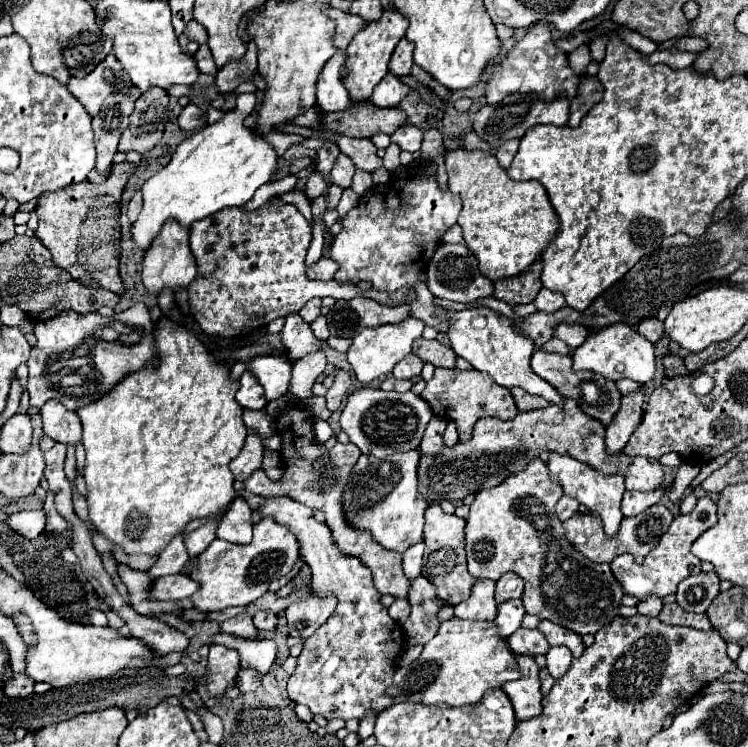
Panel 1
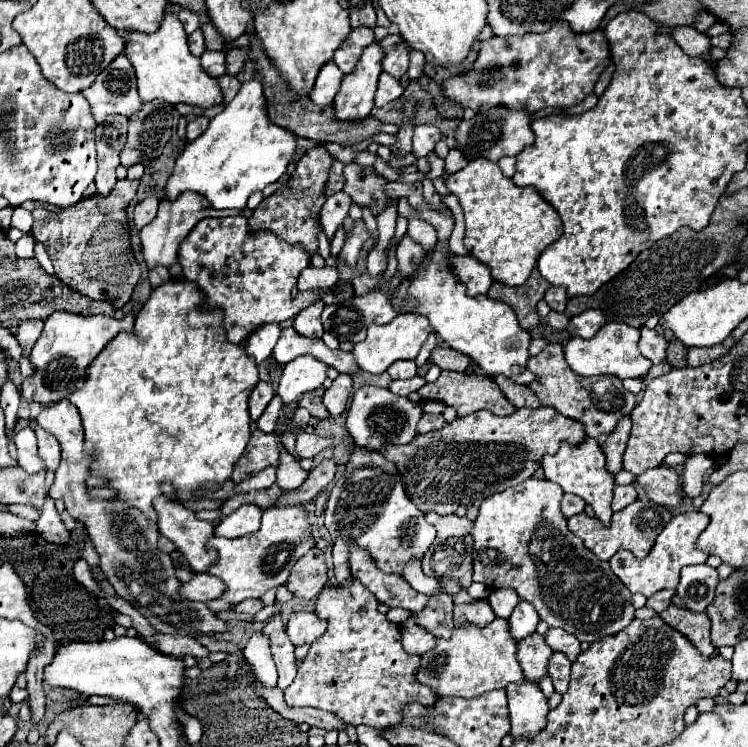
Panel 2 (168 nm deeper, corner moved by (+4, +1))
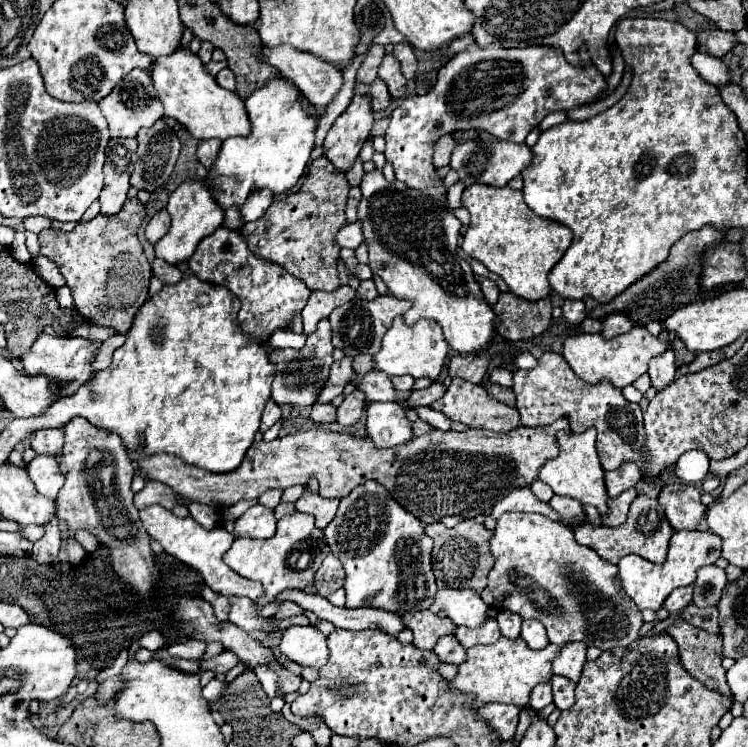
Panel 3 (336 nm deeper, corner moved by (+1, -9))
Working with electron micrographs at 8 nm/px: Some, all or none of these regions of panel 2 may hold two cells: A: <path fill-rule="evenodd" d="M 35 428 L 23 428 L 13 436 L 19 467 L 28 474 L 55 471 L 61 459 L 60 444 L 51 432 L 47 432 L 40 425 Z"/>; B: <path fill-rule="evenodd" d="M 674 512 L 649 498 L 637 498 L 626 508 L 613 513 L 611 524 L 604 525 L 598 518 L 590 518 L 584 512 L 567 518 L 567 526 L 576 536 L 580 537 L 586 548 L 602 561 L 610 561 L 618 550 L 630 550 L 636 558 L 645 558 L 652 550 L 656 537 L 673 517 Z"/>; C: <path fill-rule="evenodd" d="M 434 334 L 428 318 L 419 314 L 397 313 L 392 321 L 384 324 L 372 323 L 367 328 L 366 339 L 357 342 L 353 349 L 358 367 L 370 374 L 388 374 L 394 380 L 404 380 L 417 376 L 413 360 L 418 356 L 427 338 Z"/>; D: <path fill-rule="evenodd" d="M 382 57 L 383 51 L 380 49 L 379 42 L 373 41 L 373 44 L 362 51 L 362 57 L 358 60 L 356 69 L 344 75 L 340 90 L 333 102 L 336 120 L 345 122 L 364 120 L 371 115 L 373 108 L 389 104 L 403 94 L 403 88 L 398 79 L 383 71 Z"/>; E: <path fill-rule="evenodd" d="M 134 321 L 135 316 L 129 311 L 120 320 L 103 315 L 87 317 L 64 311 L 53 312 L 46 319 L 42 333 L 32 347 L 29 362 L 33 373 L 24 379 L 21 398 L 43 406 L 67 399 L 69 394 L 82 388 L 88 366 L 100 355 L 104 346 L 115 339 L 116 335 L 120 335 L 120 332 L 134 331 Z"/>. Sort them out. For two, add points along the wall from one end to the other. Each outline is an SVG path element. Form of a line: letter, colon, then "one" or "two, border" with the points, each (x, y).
A: two, border (35, 430), (38, 456), (46, 469)
B: one
C: two, border (412, 360), (396, 360), (387, 368), (387, 371)
D: two, border (382, 70), (379, 73), (374, 92), (375, 106)
E: one

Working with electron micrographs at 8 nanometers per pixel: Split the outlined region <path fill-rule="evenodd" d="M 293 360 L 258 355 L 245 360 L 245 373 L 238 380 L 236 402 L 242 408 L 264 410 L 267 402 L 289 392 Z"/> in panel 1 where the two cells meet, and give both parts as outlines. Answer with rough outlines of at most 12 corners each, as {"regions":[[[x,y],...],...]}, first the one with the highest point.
{"regions":[[[274,355],[245,360],[267,402],[289,392],[293,360]],[[250,372],[238,380],[235,399],[242,408],[264,410],[263,388]]]}

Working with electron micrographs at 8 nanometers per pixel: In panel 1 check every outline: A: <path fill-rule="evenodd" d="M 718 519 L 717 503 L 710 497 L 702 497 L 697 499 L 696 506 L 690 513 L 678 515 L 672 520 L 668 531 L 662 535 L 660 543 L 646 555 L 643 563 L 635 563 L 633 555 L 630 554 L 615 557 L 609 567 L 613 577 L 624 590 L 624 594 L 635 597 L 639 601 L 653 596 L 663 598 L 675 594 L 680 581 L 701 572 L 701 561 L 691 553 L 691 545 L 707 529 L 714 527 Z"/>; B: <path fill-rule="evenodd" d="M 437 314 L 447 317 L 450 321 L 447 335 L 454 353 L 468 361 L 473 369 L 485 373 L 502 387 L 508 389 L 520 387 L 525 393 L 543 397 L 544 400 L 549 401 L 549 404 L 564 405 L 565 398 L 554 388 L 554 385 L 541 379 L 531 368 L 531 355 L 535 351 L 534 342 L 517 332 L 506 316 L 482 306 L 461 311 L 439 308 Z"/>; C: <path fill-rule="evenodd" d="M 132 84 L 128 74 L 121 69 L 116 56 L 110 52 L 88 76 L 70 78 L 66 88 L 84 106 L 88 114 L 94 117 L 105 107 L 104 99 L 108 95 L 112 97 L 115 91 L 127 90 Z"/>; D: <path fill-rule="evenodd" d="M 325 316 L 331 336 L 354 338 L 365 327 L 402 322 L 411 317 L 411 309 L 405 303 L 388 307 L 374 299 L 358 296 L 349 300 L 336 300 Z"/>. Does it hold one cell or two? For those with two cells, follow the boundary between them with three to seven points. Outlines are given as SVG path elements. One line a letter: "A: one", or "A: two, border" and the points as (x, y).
A: one
B: one
C: one
D: one

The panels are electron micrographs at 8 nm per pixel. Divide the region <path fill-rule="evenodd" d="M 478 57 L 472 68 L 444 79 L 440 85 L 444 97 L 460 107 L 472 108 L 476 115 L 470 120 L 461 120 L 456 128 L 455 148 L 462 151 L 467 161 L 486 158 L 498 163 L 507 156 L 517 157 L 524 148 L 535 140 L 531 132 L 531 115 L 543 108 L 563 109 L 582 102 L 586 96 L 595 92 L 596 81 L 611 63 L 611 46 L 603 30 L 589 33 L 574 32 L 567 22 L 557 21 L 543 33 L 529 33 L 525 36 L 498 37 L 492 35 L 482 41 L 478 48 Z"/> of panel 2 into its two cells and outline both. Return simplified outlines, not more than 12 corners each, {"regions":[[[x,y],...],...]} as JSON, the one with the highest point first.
{"regions":[[[603,30],[482,41],[444,97],[534,114],[595,92]],[[504,106],[456,128],[467,161],[498,163],[535,140],[531,114]]]}

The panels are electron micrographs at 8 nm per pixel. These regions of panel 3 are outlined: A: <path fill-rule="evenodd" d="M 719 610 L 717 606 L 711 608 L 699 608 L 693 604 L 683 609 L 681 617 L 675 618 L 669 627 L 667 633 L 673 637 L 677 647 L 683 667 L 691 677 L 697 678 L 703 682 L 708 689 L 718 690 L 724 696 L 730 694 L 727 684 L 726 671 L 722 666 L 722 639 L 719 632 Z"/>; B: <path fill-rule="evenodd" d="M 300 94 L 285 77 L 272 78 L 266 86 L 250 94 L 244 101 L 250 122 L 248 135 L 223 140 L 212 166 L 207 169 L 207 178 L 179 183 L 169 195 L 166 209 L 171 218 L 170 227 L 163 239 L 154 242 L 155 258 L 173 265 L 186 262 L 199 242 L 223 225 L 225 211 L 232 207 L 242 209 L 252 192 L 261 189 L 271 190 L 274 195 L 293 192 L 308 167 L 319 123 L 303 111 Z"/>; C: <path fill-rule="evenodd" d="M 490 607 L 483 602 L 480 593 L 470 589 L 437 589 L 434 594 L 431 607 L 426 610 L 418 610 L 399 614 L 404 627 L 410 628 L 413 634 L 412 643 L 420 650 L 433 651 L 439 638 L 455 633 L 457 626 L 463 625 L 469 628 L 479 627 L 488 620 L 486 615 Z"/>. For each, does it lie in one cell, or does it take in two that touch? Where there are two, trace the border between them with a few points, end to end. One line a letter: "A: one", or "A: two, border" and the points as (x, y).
A: two, border (680, 617), (696, 627), (719, 634)
B: two, border (199, 182), (206, 187), (211, 197), (224, 211)
C: two, border (427, 609), (437, 615), (447, 617), (456, 626)

